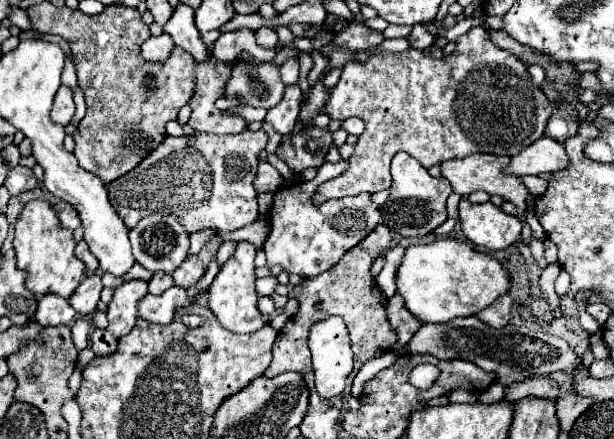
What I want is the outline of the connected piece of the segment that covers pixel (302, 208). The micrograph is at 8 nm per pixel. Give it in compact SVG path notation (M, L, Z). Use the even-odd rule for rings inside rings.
M345 159L337 163L323 163L313 181L295 183L275 193L275 201L269 211L271 231L263 245L269 267L281 265L287 273L299 273L301 277L315 277L333 267L345 255L345 251L361 243L383 221L381 207L371 201L371 193L361 193L359 197L345 197L337 201L325 201L321 207L315 207L311 203L317 185L325 183L327 179L333 179L347 167L349 165Z

